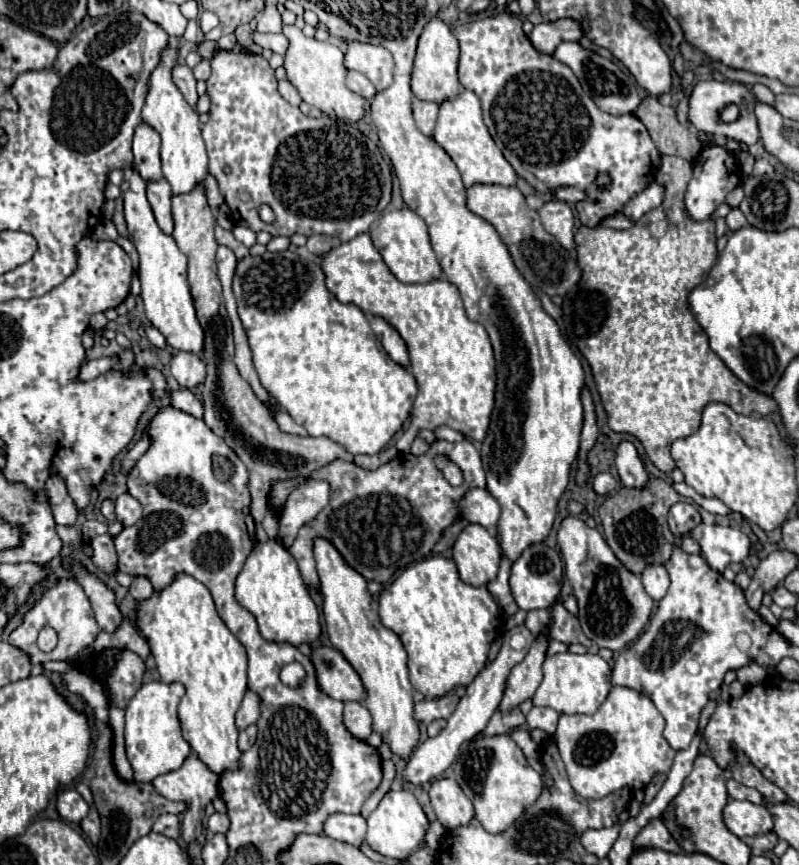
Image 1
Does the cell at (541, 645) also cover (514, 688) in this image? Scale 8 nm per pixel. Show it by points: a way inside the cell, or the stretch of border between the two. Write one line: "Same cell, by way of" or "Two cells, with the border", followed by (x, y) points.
Same cell, by way of (525, 685)

